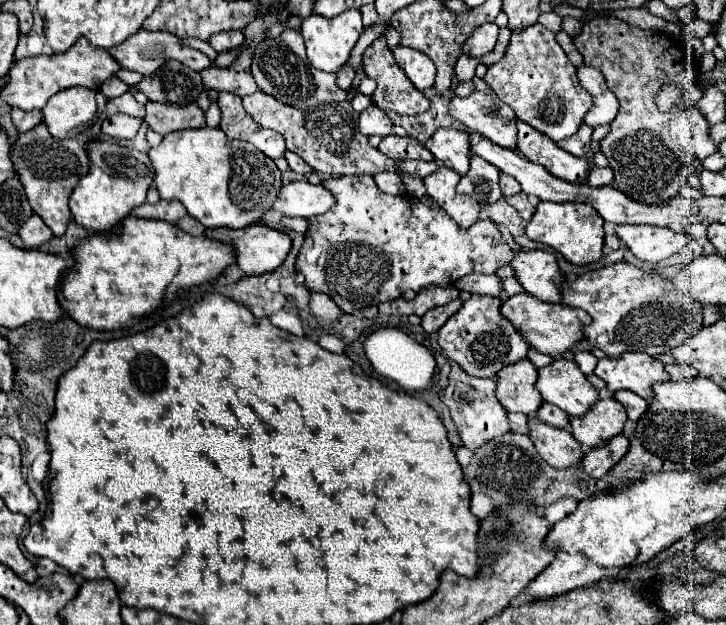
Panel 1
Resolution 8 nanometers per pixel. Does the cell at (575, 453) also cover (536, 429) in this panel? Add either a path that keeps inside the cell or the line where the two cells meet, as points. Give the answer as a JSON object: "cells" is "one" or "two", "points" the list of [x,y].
{"cells":"one","points":[[566,456]]}

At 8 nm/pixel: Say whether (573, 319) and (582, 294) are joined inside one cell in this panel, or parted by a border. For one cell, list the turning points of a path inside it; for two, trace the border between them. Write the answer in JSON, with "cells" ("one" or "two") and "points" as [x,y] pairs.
{"cells":"two","points":[[562,303],[567,304],[567,306],[583,309],[591,316],[592,322],[583,330],[584,339]]}

